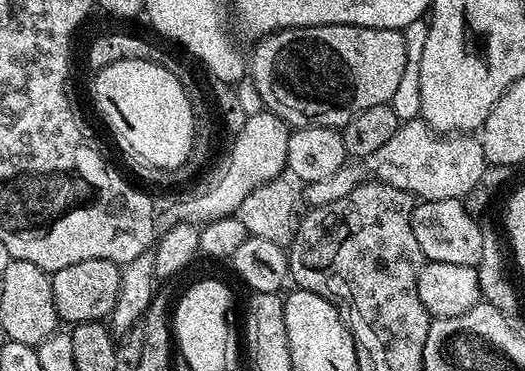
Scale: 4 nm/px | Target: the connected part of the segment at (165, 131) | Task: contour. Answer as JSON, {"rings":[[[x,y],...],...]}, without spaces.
{"rings":[[[115,60],[102,66],[93,77],[93,106],[109,125],[113,138],[125,150],[138,154],[146,167],[177,169],[191,155],[193,139],[198,134],[197,121],[193,118],[192,102],[185,85],[167,68],[151,60]]]}

